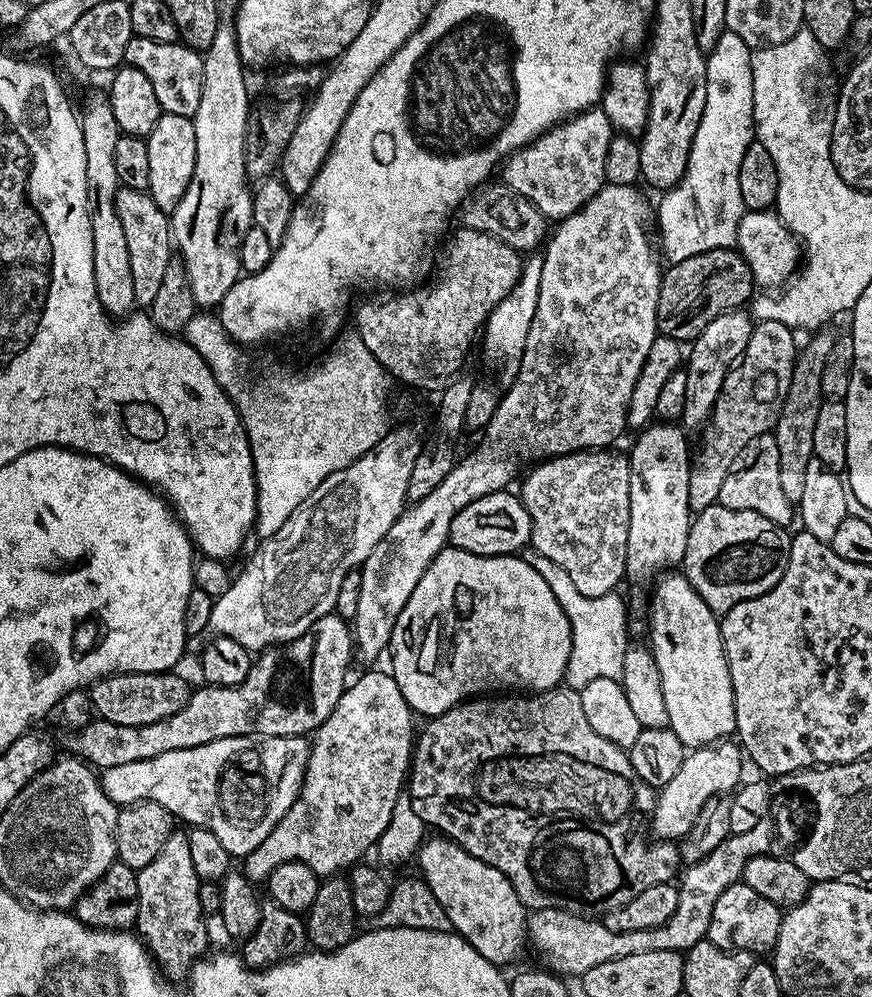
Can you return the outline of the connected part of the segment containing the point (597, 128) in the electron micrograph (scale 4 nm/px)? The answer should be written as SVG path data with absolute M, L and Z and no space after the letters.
M603 107L587 108L585 112L571 116L564 123L543 132L539 138L529 142L526 147L519 148L513 156L503 161L502 173L504 172L504 176L502 176L502 183L510 190L522 194L522 198L534 202L534 206L538 206L538 210L542 210L542 214L548 217L549 221L565 220L570 214L579 212L581 206L590 202L590 198L594 198L594 194L598 194L598 190L604 187L606 183L604 179L606 150L610 150L613 135L612 123L610 118L606 118Z

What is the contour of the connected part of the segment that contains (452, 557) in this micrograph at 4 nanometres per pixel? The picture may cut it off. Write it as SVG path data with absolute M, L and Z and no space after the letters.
M445 546L437 556L430 562L428 569L422 574L418 586L414 586L414 594L402 606L402 614L394 622L392 631L392 643L390 645L390 656L392 652L392 665L390 671L392 677L398 682L402 690L402 698L406 698L408 707L413 713L424 715L424 718L441 716L446 710L450 710L456 704L462 704L465 700L479 697L481 694L496 694L501 690L527 690L529 693L545 692L557 687L564 680L564 671L570 658L570 646L572 645L572 631L570 622L566 618L566 610L554 598L554 590L546 586L546 578L534 570L519 555L511 556L479 556L470 554L466 550L458 550L451 546Z

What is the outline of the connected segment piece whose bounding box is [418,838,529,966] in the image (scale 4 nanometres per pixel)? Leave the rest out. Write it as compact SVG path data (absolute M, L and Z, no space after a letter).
M447 838L425 839L418 851L419 875L429 884L452 923L451 931L470 942L478 954L497 966L505 966L524 952L528 940L529 913L506 874L487 865Z

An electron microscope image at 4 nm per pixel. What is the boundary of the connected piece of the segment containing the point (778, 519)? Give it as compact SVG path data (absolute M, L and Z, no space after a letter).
M772 432L754 438L744 447L722 482L718 502L730 510L754 510L754 514L762 514L762 518L770 518L770 522L781 526L788 526L788 523L794 520L794 505L782 491L778 442Z

